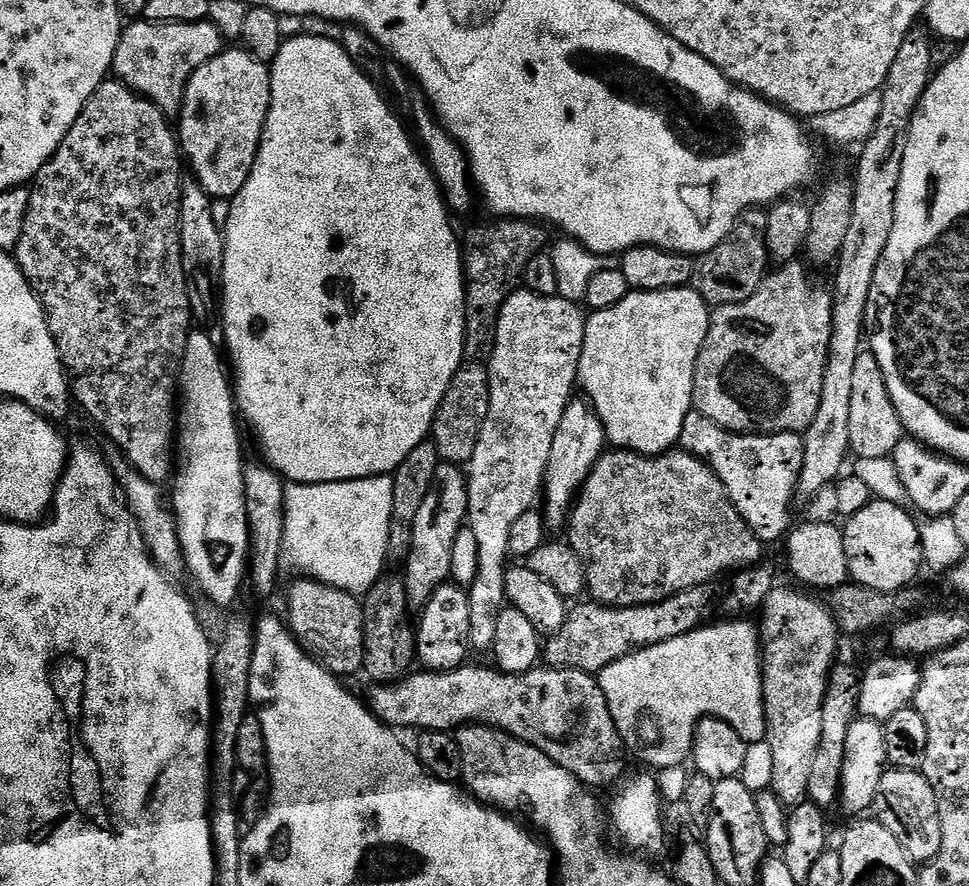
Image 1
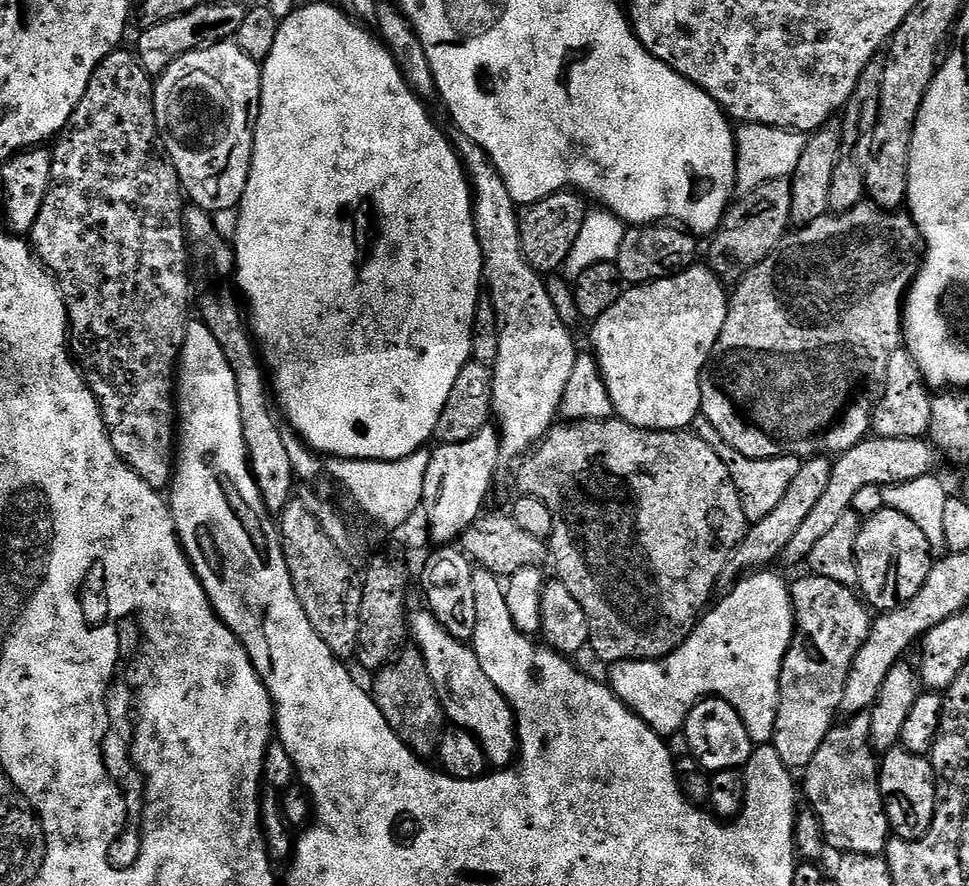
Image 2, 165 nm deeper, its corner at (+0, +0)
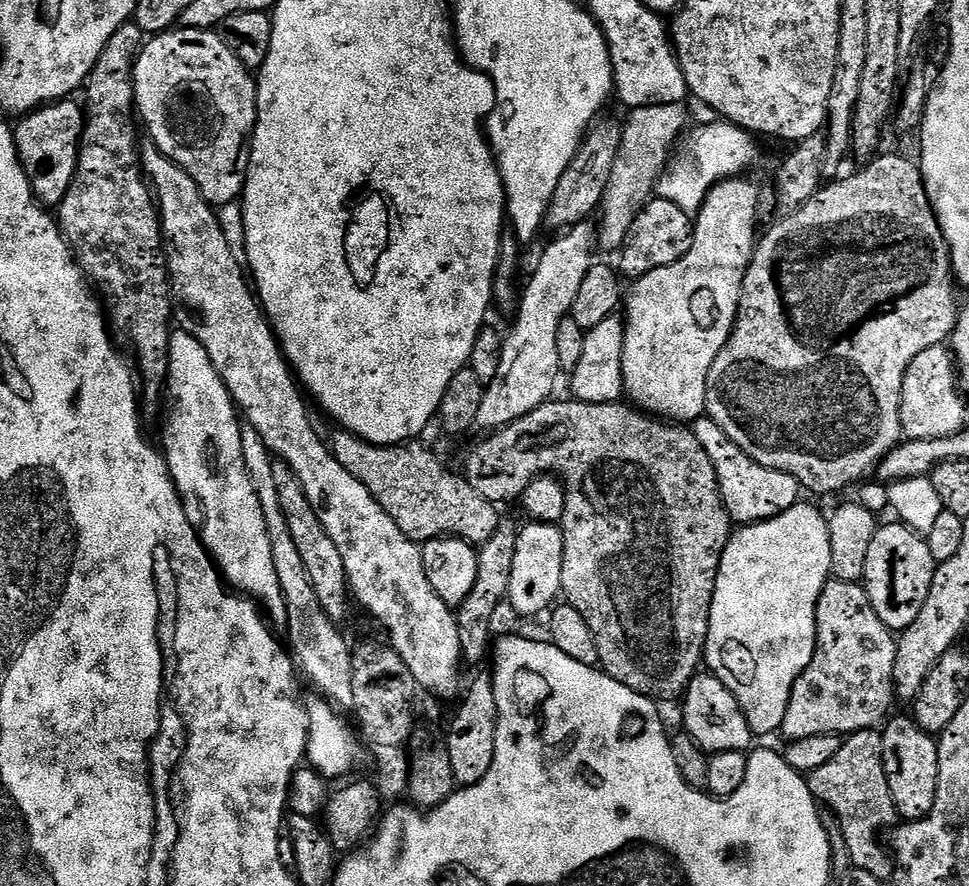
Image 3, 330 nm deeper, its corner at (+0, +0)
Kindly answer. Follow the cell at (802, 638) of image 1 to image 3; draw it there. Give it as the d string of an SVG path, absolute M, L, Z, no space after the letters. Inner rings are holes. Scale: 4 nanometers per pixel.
M832 578L824 585L816 607L816 649L810 666L794 682L790 706L780 732L785 741L805 740L815 736L847 738L867 728L879 729L889 719L894 705L894 658L897 637L878 618L863 583L851 584Z

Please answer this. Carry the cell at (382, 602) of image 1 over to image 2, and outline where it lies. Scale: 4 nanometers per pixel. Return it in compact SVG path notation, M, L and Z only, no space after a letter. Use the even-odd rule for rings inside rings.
M405 647L392 663L375 673L373 680L376 681L370 687L371 698L378 710L382 710L382 718L390 722L390 730L394 730L396 737L414 755L421 758L435 757L442 734L446 731L446 717L434 690L434 682L430 682L430 670L426 670L420 649Z

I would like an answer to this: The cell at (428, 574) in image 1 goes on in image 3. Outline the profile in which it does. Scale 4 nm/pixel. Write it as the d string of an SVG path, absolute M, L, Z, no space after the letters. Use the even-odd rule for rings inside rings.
M585 222L553 236L556 237L545 246L528 285L522 288L516 321L504 336L498 374L494 382L484 389L482 407L478 409L476 419L477 429L505 428L507 424L530 414L530 410L538 410L538 406L553 399L555 392L552 391L562 377L557 351L558 326L571 313L578 298L578 289L597 259L598 228L595 223Z

